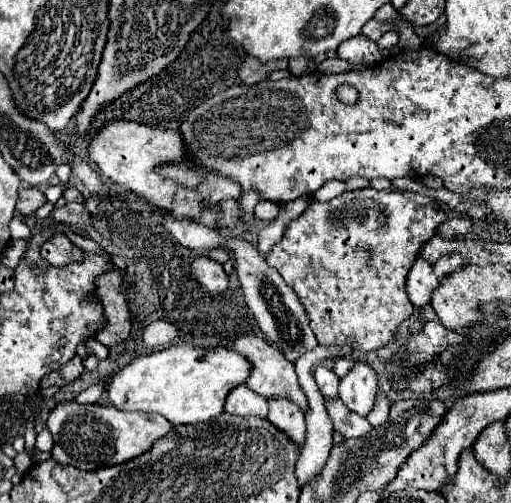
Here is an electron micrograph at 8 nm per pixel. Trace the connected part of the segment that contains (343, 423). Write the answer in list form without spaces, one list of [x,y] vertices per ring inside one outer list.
[[[329,399],[325,403],[327,411],[329,411],[329,417],[333,421],[333,425],[337,427],[339,433],[345,435],[345,439],[359,439],[359,437],[365,437],[371,429],[371,423],[363,417],[357,417],[353,415],[349,409],[345,409],[345,405],[341,403],[341,399]]]

